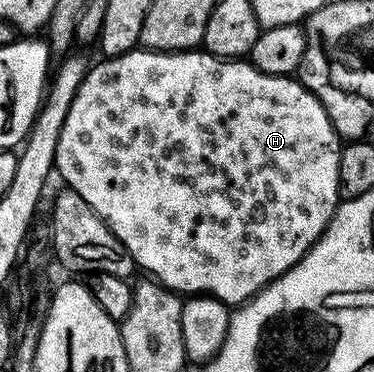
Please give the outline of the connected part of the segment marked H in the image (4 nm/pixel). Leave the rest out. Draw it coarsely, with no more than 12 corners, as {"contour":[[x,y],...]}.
{"contour":[[203,48],[91,67],[55,173],[165,290],[308,255],[342,139]]}

